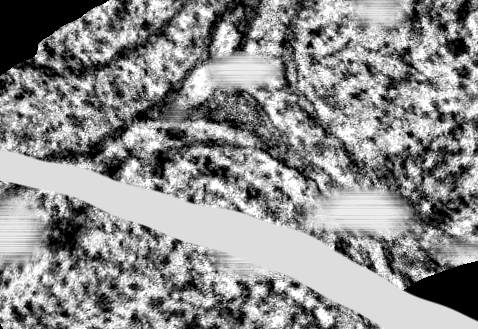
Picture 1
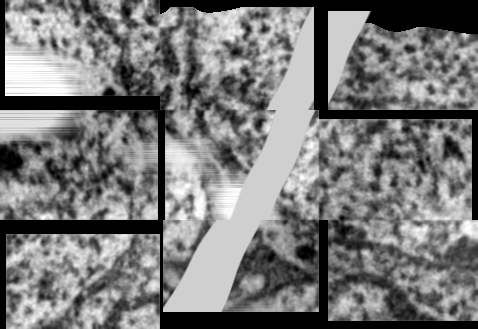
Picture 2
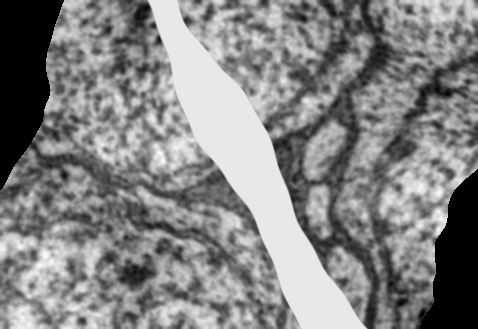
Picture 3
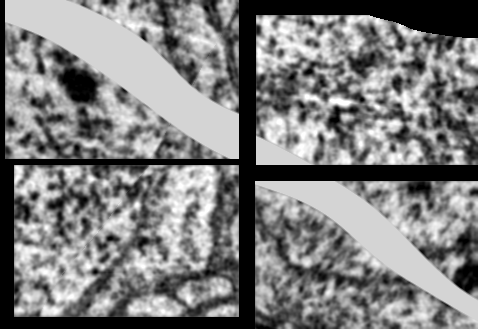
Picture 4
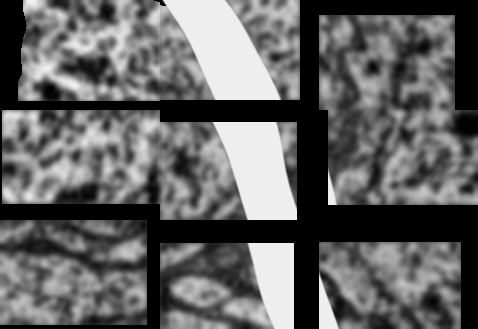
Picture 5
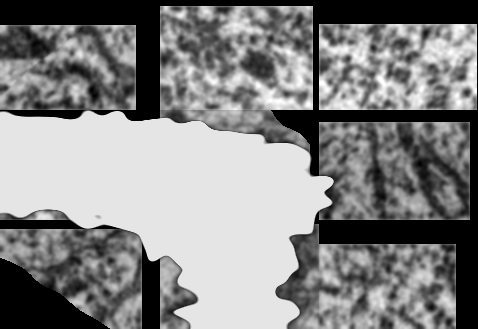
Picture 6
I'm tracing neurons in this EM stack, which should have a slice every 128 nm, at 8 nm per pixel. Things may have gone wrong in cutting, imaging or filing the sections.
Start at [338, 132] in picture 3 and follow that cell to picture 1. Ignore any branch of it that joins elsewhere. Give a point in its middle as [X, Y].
[200, 84]

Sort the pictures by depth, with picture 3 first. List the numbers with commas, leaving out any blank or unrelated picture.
3, 5, 1, 6, 2, 4

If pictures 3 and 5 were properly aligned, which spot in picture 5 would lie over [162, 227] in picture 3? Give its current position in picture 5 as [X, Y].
[401, 133]

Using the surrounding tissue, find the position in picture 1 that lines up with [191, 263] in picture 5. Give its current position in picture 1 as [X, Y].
[203, 119]

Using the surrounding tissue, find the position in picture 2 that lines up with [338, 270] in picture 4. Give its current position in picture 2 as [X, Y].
[374, 239]

